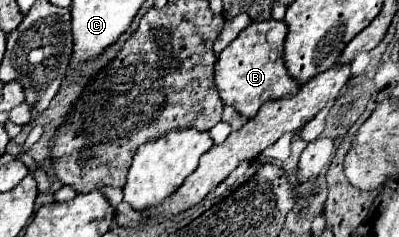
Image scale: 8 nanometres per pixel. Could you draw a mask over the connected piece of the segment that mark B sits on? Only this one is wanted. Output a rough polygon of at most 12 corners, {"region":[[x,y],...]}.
{"region":[[249,24],[217,58],[223,104],[253,118],[299,90],[287,24]]}

